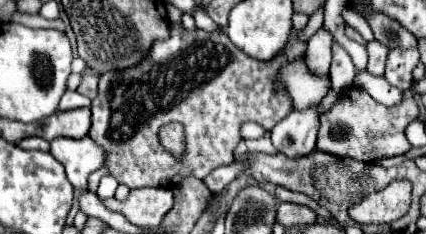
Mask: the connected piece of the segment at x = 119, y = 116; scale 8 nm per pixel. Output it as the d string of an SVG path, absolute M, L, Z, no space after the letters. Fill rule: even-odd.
M171 23L169 39L153 43L149 55L145 55L139 65L121 71L105 71L99 75L99 93L91 105L93 125L89 137L107 151L105 167L111 171L111 175L131 189L173 187L189 175L205 179L215 167L231 165L235 161L233 153L241 141L239 129L245 121L255 121L269 131L285 115L289 115L289 99L273 91L273 75L277 75L277 67L281 67L285 59L293 59L293 55L305 55L305 49L305 41L293 41L287 47L287 55L277 55L271 61L259 61L249 59L249 55L245 55L239 47L233 47L223 31L187 31L181 23ZM173 121L179 121L185 129L185 151L179 159L165 151L159 141L159 129Z

